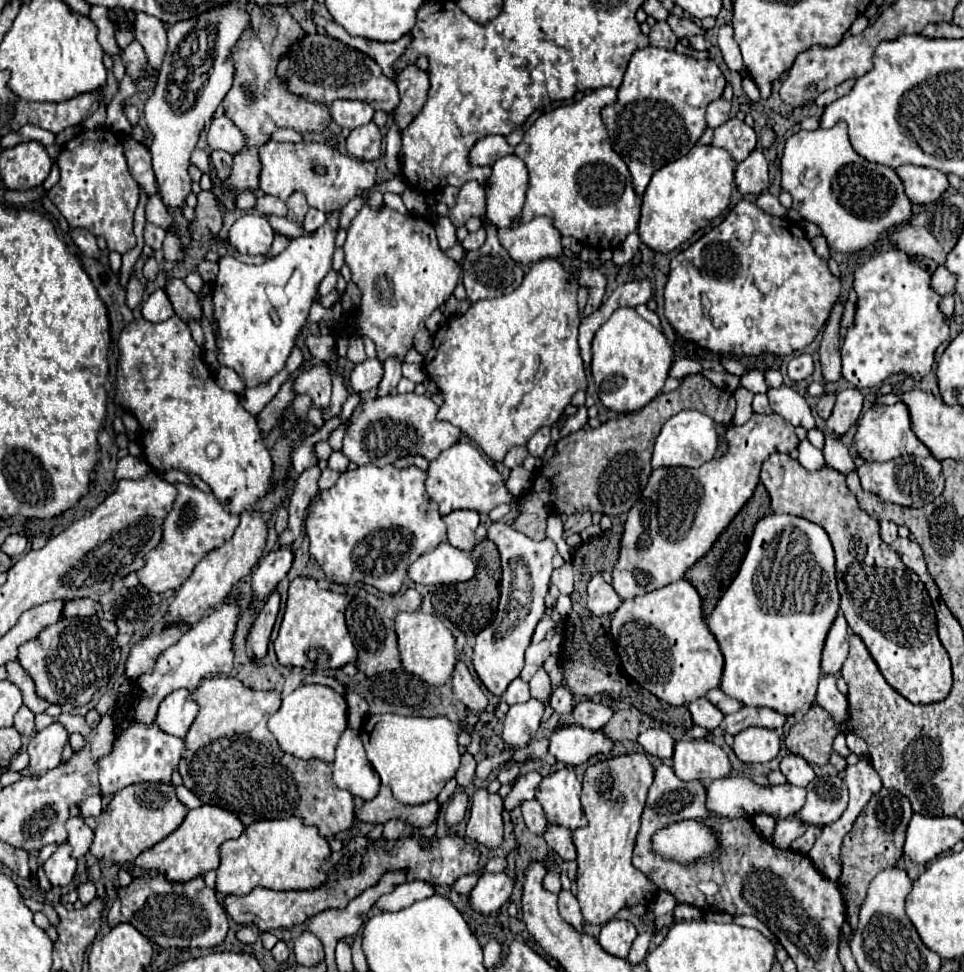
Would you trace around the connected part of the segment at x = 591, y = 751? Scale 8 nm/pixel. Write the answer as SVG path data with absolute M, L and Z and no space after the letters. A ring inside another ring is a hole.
M579 725L561 727L549 739L549 751L555 759L573 767L589 761L593 755L609 755L613 745L613 739L601 729L589 731Z

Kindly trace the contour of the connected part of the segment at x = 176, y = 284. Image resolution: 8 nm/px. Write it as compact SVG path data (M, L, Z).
M169 279L165 285L165 293L167 293L169 301L173 303L175 313L183 321L189 321L189 319L199 321L201 319L201 303L199 303L197 295L185 285L183 279Z

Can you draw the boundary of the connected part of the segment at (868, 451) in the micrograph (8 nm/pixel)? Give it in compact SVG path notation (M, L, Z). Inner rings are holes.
M903 403L895 405L873 405L859 421L855 439L853 439L853 449L865 459L865 461L891 461L901 455L917 455L917 457L929 457L929 449L915 437L911 431L911 421L907 407Z

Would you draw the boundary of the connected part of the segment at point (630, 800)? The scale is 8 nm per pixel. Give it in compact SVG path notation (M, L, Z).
M645 753L621 755L587 767L581 803L589 819L587 827L573 831L577 847L577 901L585 921L605 925L619 909L645 903L647 893L657 895L657 885L633 867L633 847L641 827L647 791L653 783L653 765Z

